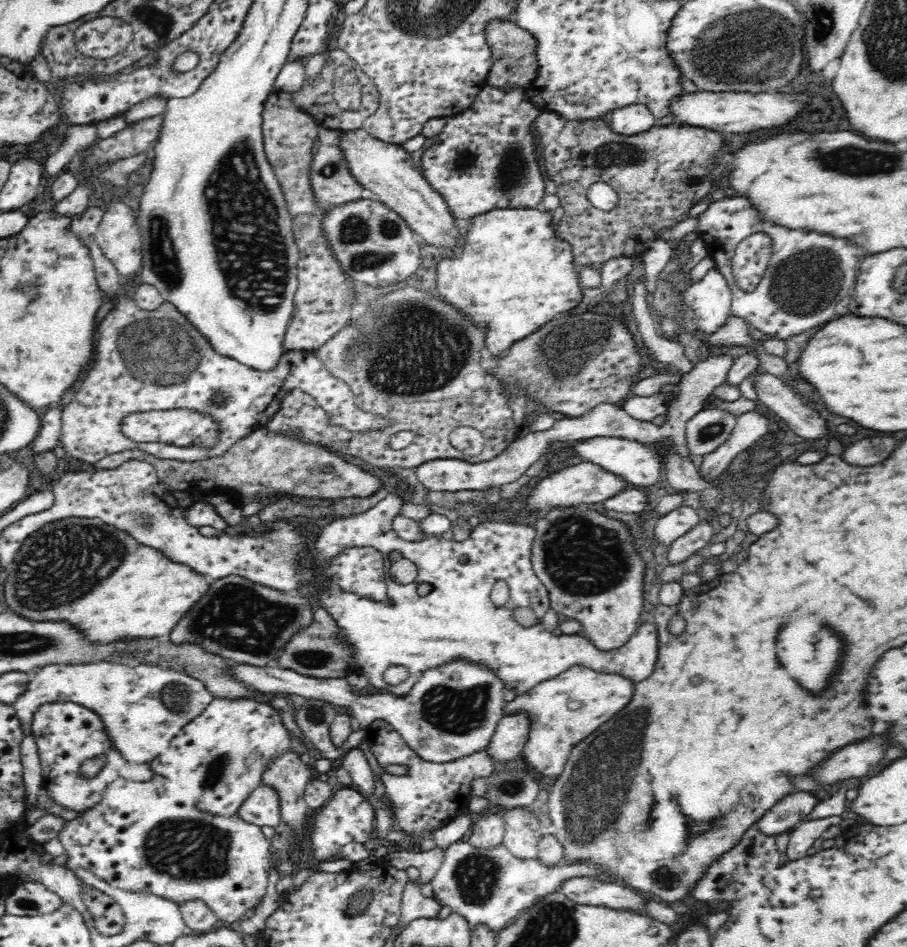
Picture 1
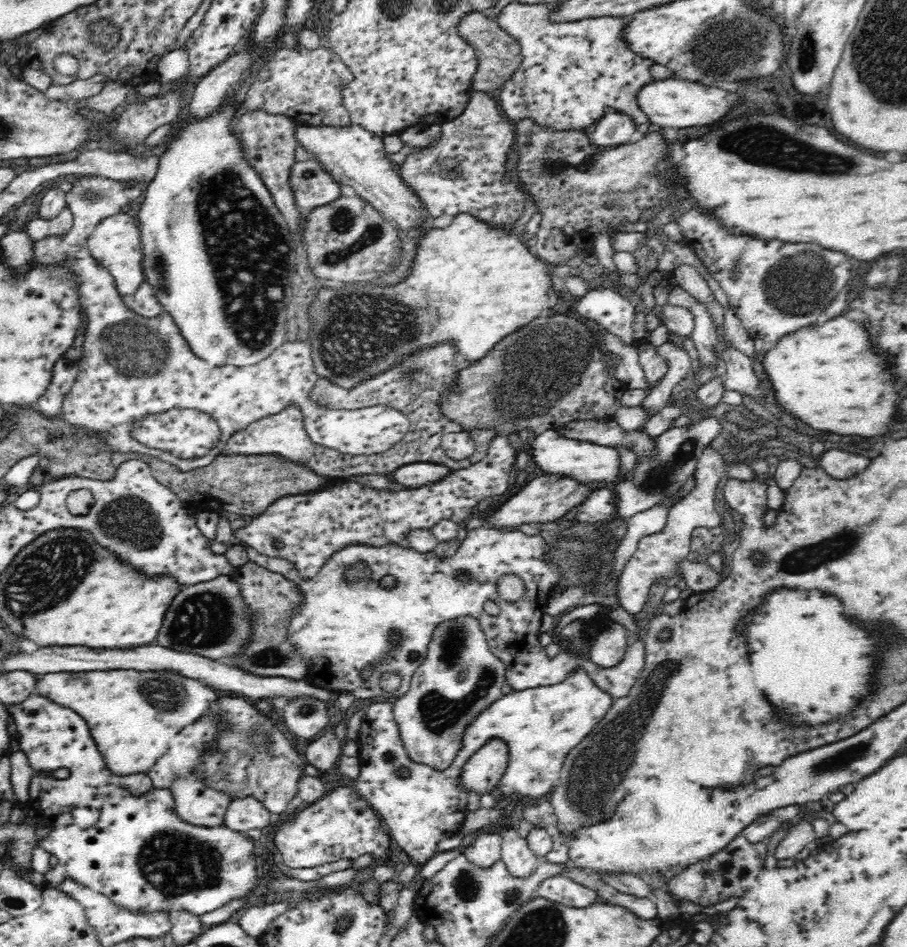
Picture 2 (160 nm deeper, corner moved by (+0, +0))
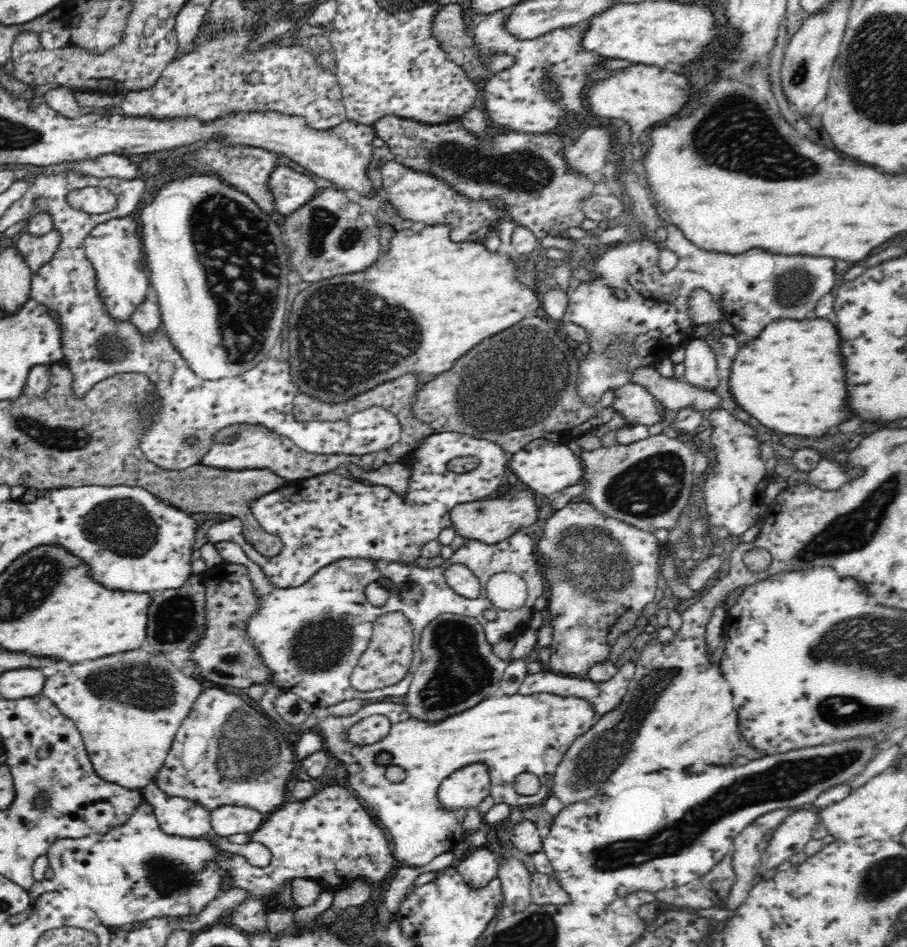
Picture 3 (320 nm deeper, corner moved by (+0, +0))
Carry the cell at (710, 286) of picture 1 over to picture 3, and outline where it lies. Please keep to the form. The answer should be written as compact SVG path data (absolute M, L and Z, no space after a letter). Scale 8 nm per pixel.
M696 336L685 346L683 380L700 389L713 390L718 386L718 358L708 340Z

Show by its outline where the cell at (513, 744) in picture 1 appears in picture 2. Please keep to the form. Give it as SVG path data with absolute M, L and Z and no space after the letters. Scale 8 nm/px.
M492 738L470 757L460 776L468 792L485 794L505 782L510 762L508 746L504 738Z

